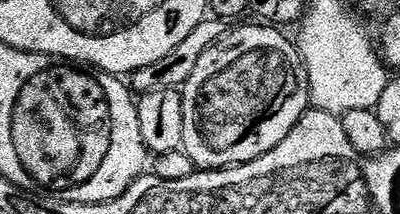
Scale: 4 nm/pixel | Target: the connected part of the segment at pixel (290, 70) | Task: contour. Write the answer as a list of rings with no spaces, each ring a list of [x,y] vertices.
[[[258,25],[262,27],[238,27],[227,30],[222,38],[215,41],[203,55],[196,61],[196,69],[192,69],[192,77],[188,77],[188,81],[183,83],[180,90],[182,92],[182,108],[184,109],[184,137],[182,138],[181,150],[186,152],[188,157],[192,157],[195,168],[198,169],[221,169],[224,167],[236,167],[239,163],[251,163],[256,161],[264,153],[268,153],[276,145],[280,145],[280,141],[284,141],[284,137],[288,137],[288,133],[292,133],[292,129],[302,120],[302,116],[311,110],[310,102],[310,86],[308,85],[308,73],[306,67],[302,64],[302,55],[298,52],[297,46],[293,42],[290,43],[281,35],[279,28],[274,25]]]

